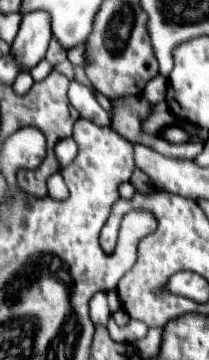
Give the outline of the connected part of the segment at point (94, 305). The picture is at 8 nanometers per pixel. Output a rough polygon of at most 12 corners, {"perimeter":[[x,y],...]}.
{"perimeter":[[105,294],[91,298],[93,324],[107,324],[109,306]]}

